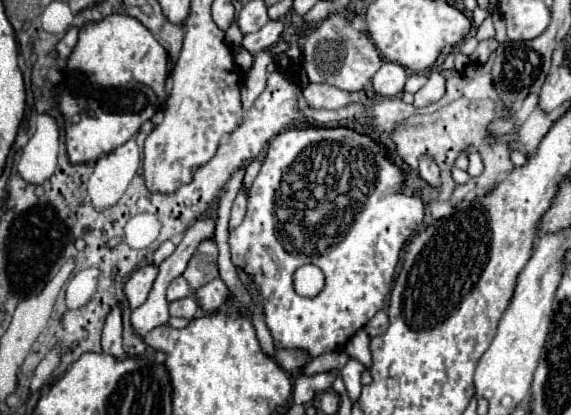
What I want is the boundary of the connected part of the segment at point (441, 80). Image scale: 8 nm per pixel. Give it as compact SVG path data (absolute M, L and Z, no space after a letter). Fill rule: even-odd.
M433 71L429 75L429 81L415 93L415 101L413 105L419 109L419 107L425 107L425 105L431 105L435 101L439 101L445 93L445 77L439 75L437 71Z

